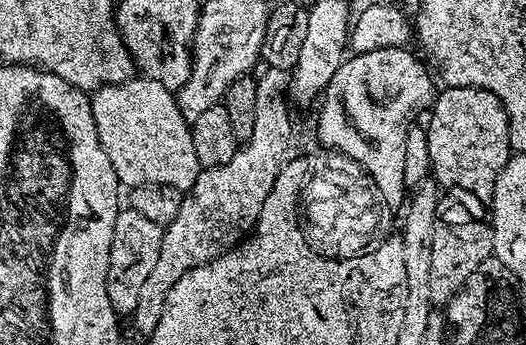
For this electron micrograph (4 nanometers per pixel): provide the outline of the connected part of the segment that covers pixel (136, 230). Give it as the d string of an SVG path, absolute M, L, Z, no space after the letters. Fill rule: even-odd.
M125 207L118 212L107 259L107 299L111 299L111 307L118 315L131 315L135 311L139 291L159 260L162 232L162 226L151 223L151 219L139 215L139 211Z

